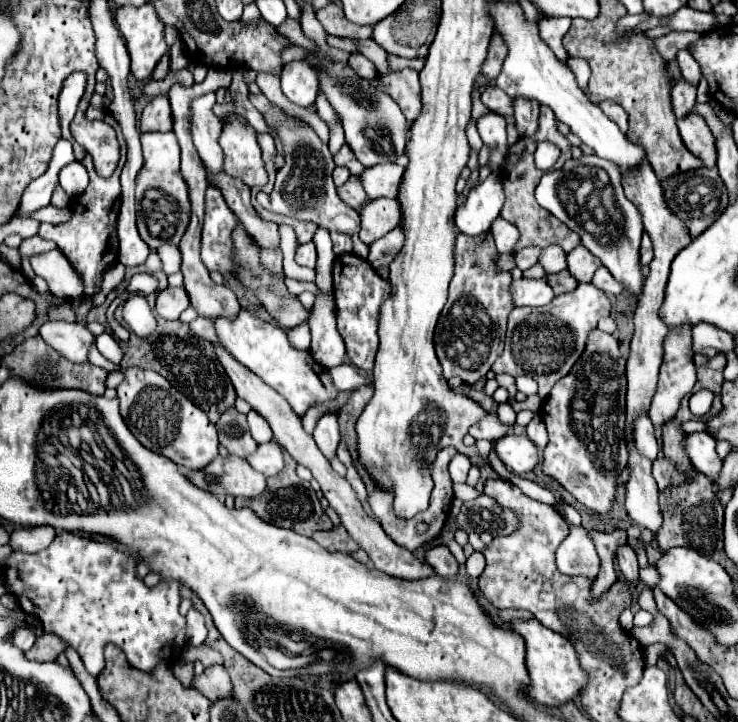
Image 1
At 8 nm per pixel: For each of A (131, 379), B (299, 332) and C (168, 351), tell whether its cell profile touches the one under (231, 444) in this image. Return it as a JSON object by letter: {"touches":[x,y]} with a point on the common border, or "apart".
{"A":{"touches":[217,433]},"B":"apart","C":{"touches":[223,412]}}

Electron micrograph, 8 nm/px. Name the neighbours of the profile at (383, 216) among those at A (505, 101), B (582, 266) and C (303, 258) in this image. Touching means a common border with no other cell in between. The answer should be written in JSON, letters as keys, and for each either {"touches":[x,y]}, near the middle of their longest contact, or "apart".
{"A":"apart","B":"apart","C":"apart"}

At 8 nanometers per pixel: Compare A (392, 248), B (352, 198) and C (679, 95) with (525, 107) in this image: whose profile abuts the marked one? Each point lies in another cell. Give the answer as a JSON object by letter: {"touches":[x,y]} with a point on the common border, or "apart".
{"A":"apart","B":"apart","C":"apart"}

